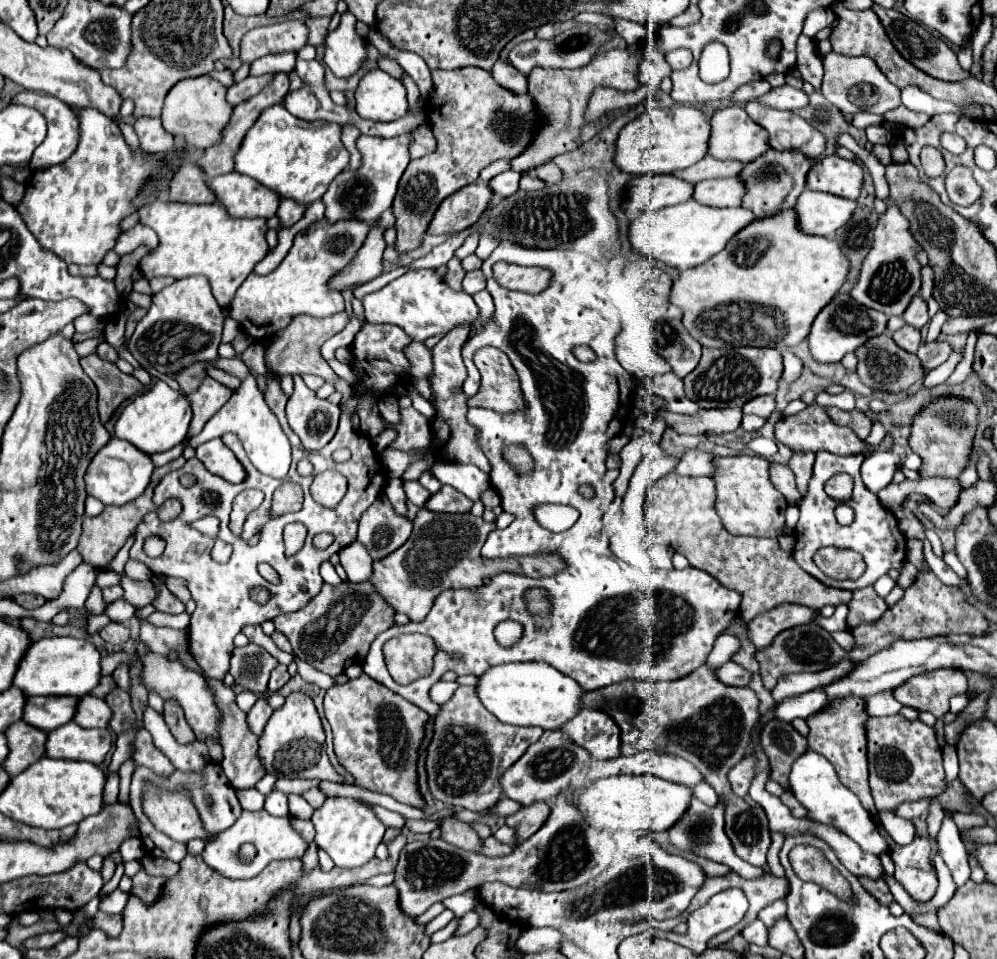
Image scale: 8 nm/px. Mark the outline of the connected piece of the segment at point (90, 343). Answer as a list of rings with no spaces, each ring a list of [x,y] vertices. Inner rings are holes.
[[[92,338],[92,340],[84,340],[84,342],[76,342],[74,348],[76,348],[76,352],[80,354],[80,358],[84,358],[84,356],[88,356],[88,354],[94,354],[98,344],[100,344],[100,340],[98,340],[98,338]]]

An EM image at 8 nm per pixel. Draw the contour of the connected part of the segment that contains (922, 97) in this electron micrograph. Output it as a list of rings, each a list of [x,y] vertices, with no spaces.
[[[906,86],[902,90],[902,104],[910,110],[920,110],[920,112],[926,112],[926,114],[942,114],[942,112],[956,112],[960,114],[960,110],[952,104],[952,102],[944,102],[944,100],[936,100],[932,98],[930,94],[922,92],[920,88],[916,86]]]

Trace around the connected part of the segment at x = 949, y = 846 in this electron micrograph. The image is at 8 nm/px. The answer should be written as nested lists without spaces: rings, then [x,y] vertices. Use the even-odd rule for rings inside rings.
[[[944,816],[942,828],[938,832],[938,848],[942,852],[942,858],[946,866],[952,872],[952,880],[956,886],[962,886],[970,878],[970,866],[968,866],[968,852],[960,840],[960,830],[952,816]]]

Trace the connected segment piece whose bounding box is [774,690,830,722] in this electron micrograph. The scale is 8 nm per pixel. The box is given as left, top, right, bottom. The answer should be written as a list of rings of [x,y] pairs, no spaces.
[[[810,690],[806,694],[778,702],[774,708],[774,718],[786,718],[786,722],[792,722],[794,718],[806,718],[828,702],[830,698],[822,690]]]

